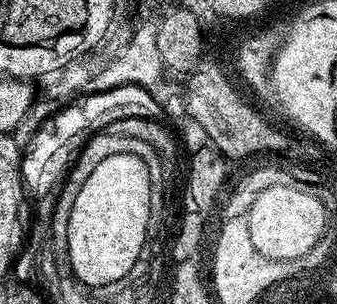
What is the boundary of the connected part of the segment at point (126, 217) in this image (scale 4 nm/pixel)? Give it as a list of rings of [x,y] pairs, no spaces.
[[[120,154],[103,160],[92,174],[84,180],[84,186],[77,193],[76,202],[72,204],[71,219],[68,220],[68,254],[71,256],[71,272],[83,287],[102,286],[105,282],[123,281],[122,274],[138,262],[138,249],[148,238],[147,215],[148,195],[146,196],[146,177],[152,171],[145,166],[144,160],[136,155]]]

